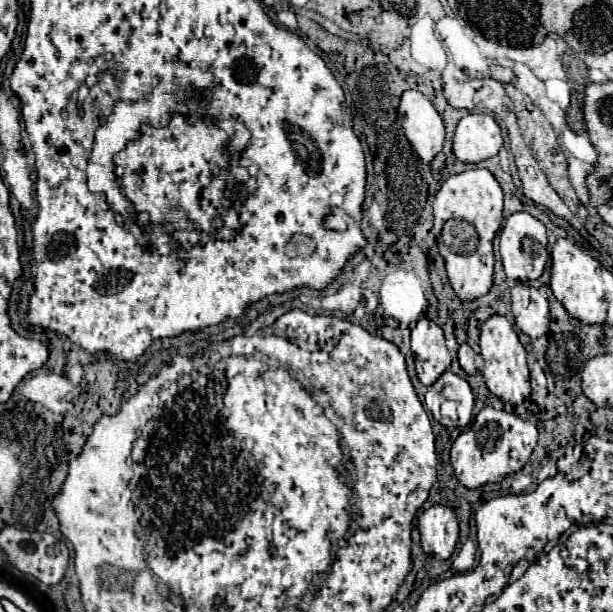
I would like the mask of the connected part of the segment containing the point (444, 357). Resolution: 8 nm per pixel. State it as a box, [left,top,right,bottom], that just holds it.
[412,317,452,387]

